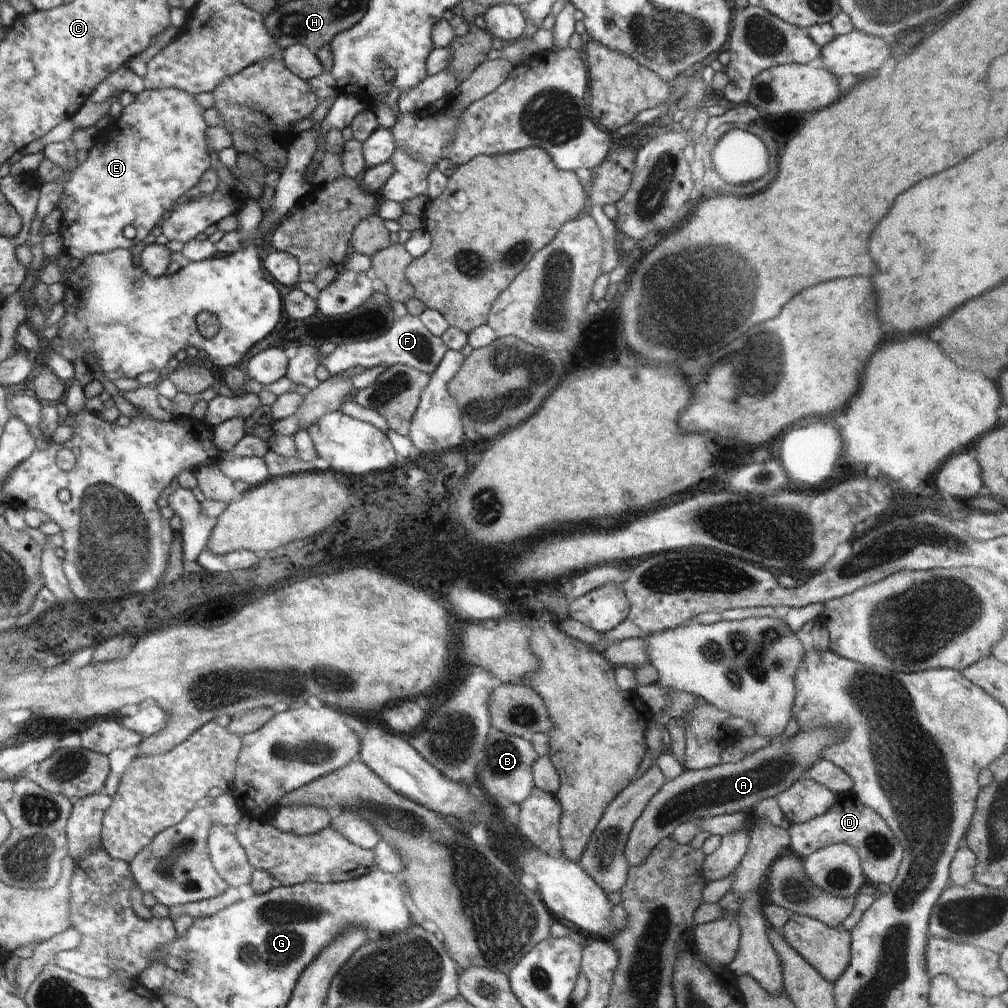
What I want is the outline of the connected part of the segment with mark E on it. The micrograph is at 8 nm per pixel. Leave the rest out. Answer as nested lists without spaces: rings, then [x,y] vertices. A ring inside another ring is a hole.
[[[176,87],[161,88],[158,90],[145,89],[137,94],[129,105],[123,107],[121,117],[116,120],[112,126],[108,127],[107,130],[103,130],[98,134],[94,146],[88,151],[86,160],[78,163],[76,169],[65,176],[66,186],[61,195],[61,201],[58,202],[59,210],[65,214],[65,220],[59,230],[63,239],[63,252],[65,254],[82,260],[85,256],[108,252],[117,248],[130,249],[130,246],[142,242],[142,240],[152,232],[152,228],[162,220],[164,212],[172,210],[174,204],[176,204],[176,200],[178,200],[182,194],[186,194],[190,188],[196,186],[196,182],[200,180],[200,176],[204,174],[204,170],[210,166],[210,154],[208,154],[208,148],[206,148],[208,126],[206,126],[206,122],[204,122],[204,118],[202,118],[202,112],[204,112],[204,108],[198,104],[192,93]],[[126,226],[134,226],[134,228],[136,228],[136,237],[128,239],[124,236],[122,232],[124,232]]]

